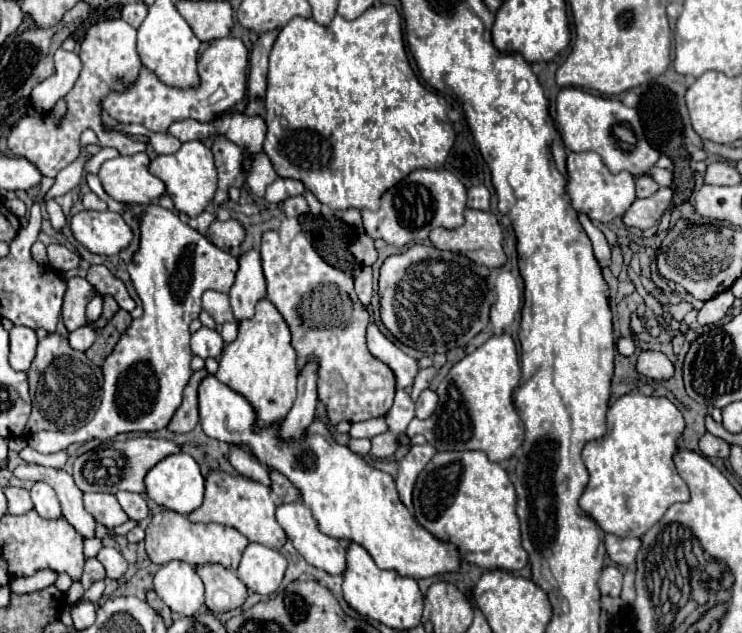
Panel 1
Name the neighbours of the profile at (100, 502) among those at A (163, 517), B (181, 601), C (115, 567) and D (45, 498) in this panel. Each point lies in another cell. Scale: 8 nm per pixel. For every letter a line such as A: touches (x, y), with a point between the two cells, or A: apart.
A: apart
B: apart
C: apart
D: apart

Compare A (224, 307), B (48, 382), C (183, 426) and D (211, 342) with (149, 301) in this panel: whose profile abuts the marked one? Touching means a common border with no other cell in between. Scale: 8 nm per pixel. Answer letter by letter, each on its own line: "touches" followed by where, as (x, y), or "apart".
A: touches (206, 290)
B: touches (80, 426)
C: touches (181, 400)
D: touches (190, 346)

